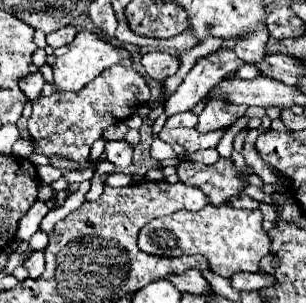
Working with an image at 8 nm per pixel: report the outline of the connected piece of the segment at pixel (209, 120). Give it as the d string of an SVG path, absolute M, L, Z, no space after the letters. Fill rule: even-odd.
M216 98L210 100L206 104L206 108L202 110L202 114L198 116L198 124L196 130L198 132L210 132L210 130L222 130L224 126L230 126L232 122L236 122L240 116L244 116L246 106L236 106L226 102L224 98Z

